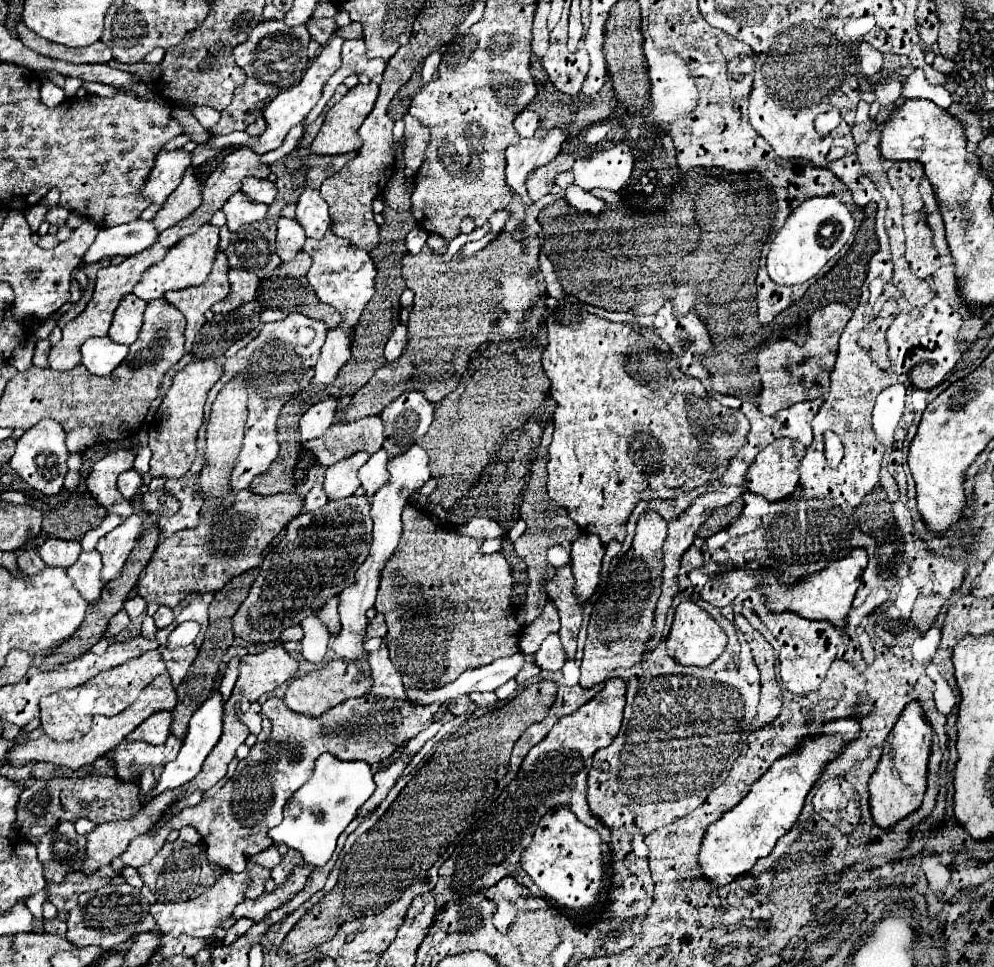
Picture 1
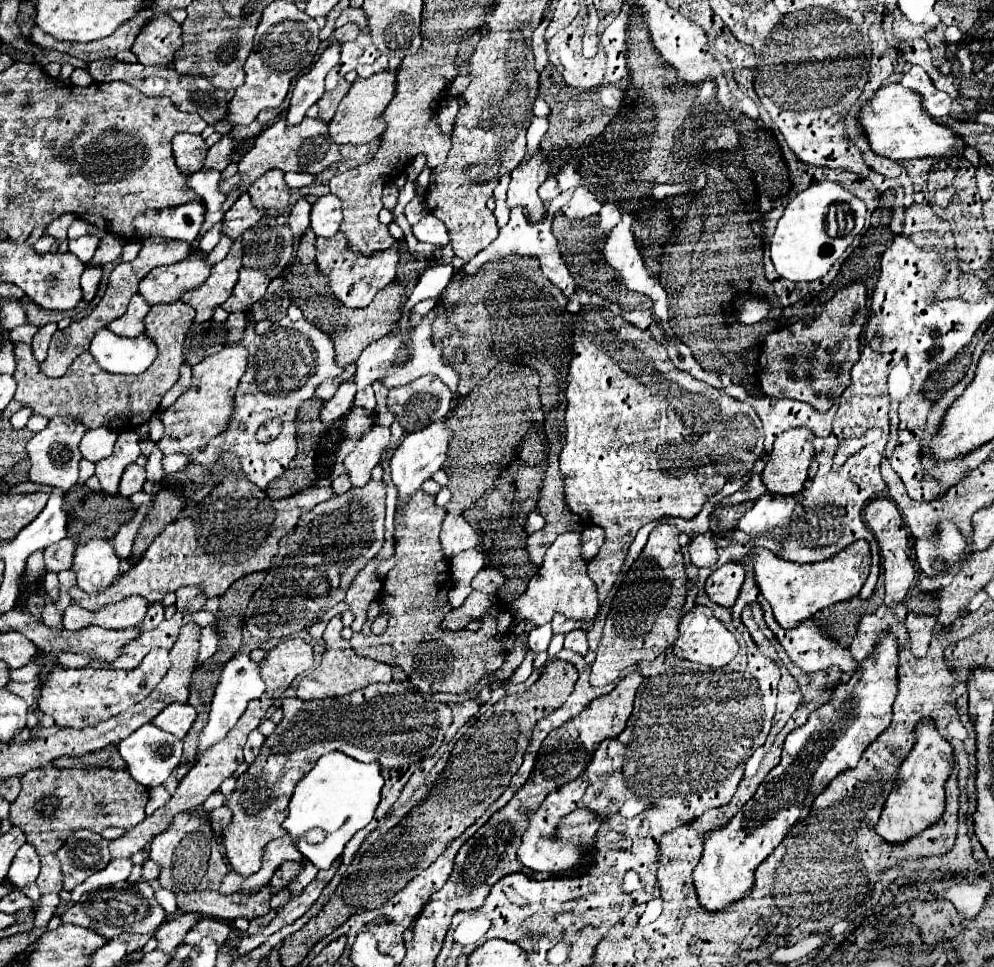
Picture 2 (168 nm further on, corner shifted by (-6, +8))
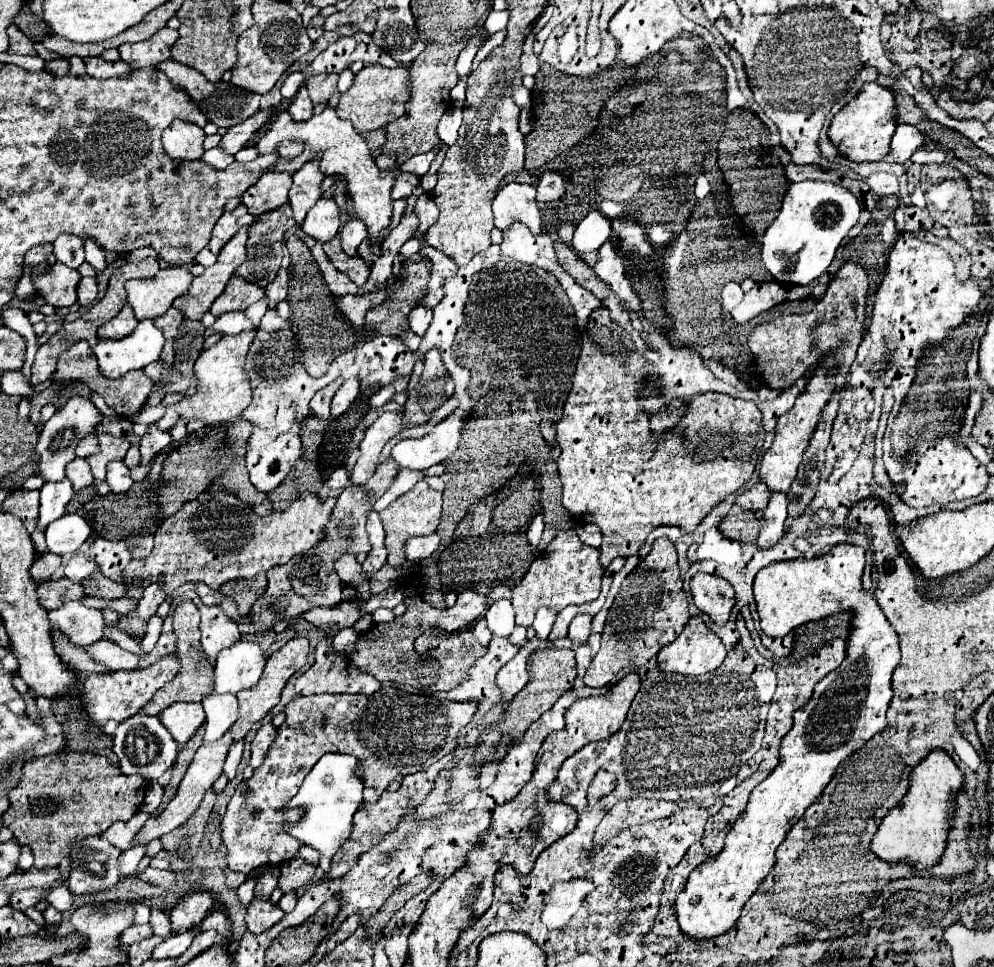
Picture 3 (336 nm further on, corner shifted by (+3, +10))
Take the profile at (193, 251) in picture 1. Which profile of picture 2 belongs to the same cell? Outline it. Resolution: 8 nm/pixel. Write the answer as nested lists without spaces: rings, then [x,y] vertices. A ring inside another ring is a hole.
[[[202,255],[188,257],[168,267],[150,271],[140,283],[140,295],[150,305],[180,301],[182,293],[200,287],[210,275],[210,265]]]

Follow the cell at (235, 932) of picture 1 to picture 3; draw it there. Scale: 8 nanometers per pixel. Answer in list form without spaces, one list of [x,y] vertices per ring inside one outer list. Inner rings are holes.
[[[255,897],[255,899],[249,903],[249,907],[247,907],[247,915],[245,915],[247,929],[249,929],[251,933],[261,933],[261,931],[265,931],[267,927],[271,927],[275,921],[281,921],[283,915],[285,915],[285,913],[283,913],[277,905],[271,905],[269,901]]]

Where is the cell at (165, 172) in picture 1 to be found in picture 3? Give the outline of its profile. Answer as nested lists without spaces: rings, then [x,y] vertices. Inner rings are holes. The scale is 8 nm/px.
[[[177,119],[163,131],[163,149],[171,159],[193,161],[193,159],[201,159],[205,151],[203,139],[205,133],[201,127]]]

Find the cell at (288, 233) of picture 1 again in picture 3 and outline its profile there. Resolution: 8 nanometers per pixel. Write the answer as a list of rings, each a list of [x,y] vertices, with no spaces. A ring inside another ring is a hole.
[[[317,161],[305,163],[297,173],[293,173],[293,187],[289,191],[289,203],[293,209],[293,219],[297,225],[303,223],[307,211],[321,197],[321,181],[325,175],[319,171]]]

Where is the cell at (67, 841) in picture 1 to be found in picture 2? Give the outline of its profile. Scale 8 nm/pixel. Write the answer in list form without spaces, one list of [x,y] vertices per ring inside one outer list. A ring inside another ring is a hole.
[[[78,829],[70,837],[70,841],[66,841],[66,845],[58,851],[56,857],[62,863],[66,891],[72,891],[86,877],[96,871],[102,871],[112,861],[108,841],[88,829]]]

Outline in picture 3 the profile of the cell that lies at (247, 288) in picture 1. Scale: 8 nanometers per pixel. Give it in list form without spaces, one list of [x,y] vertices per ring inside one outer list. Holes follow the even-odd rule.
[[[237,273],[229,279],[225,291],[221,293],[221,297],[215,299],[215,303],[211,305],[211,313],[215,317],[229,313],[229,311],[245,311],[251,303],[263,299],[265,293],[259,285],[245,281],[243,277],[239,277]]]

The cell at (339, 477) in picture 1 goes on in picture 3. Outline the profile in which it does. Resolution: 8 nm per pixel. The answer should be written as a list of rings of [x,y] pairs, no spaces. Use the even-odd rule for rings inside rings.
[[[383,413],[371,427],[365,429],[365,437],[359,443],[359,459],[351,471],[351,483],[361,485],[369,479],[369,475],[373,475],[373,469],[377,469],[379,463],[381,449],[391,437],[401,431],[401,425],[401,413]]]

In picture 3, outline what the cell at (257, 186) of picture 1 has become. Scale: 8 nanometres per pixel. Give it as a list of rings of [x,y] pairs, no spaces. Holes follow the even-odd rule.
[[[267,171],[261,175],[261,179],[249,187],[249,191],[243,193],[243,203],[251,215],[261,215],[273,209],[279,209],[287,203],[287,193],[291,187],[291,175],[289,173],[277,173]]]

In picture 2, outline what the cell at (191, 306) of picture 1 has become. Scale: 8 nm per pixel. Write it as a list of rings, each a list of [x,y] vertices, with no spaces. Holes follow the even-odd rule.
[[[236,239],[230,247],[230,253],[226,259],[216,263],[210,271],[210,277],[204,285],[198,289],[192,289],[182,295],[182,301],[190,307],[194,307],[196,323],[210,321],[214,315],[214,309],[220,307],[230,295],[238,281],[238,269],[242,267],[242,239]]]

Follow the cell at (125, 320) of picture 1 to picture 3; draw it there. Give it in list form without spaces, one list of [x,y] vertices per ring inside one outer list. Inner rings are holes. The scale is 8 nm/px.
[[[125,305],[121,309],[121,313],[117,317],[113,317],[111,321],[103,323],[99,329],[97,329],[97,335],[101,339],[121,339],[125,335],[129,335],[135,327],[137,327],[137,317],[133,315],[133,309],[129,309],[129,305]]]

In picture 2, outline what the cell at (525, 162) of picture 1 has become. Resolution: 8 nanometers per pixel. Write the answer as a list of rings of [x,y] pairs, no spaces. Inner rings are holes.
[[[538,151],[524,167],[512,171],[506,205],[508,209],[524,207],[528,211],[536,211],[542,207],[542,199],[538,197],[538,187],[546,181],[550,171],[548,159]]]

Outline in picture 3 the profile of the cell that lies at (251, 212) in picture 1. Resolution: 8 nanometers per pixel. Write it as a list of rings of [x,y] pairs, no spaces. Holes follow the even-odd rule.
[[[241,203],[241,205],[237,205],[235,207],[235,211],[231,211],[231,213],[223,213],[221,217],[219,217],[219,221],[217,221],[217,225],[213,227],[213,235],[211,235],[211,241],[209,241],[209,249],[211,249],[211,253],[219,253],[221,251],[221,247],[241,229],[241,227],[249,227],[251,223],[255,221],[255,217],[247,211],[247,207]]]

